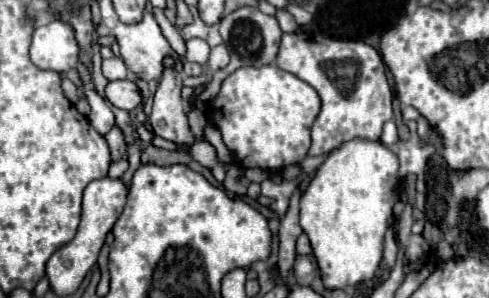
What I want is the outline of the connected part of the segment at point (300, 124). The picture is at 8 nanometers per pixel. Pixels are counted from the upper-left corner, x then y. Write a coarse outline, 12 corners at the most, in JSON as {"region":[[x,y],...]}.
{"region":[[238,68],[208,118],[242,168],[308,158],[318,92]]}

